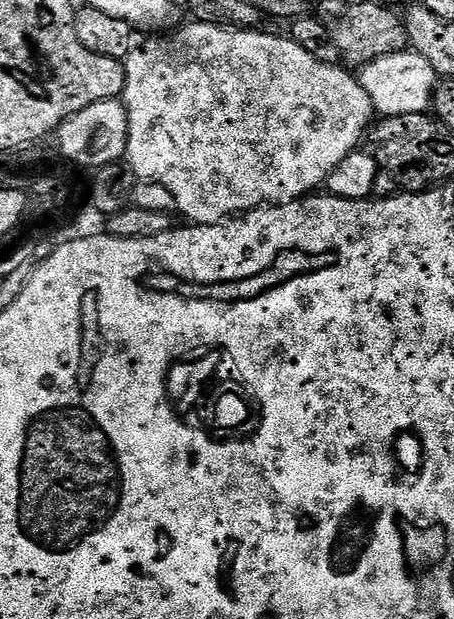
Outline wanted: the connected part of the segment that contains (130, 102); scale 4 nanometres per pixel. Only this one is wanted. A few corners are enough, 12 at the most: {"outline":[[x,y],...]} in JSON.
{"outline":[[292,38],[125,57],[127,163],[194,225],[316,193],[375,120]]}

